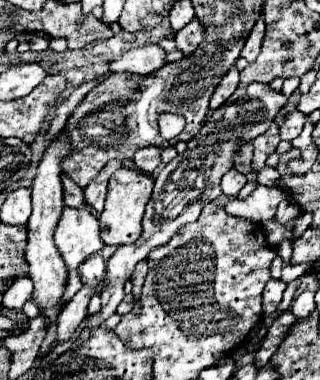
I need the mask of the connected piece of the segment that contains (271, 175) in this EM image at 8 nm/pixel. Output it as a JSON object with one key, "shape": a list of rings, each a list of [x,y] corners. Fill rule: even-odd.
{"shape":[[[267,165],[257,172],[257,182],[268,187],[276,186],[280,178],[281,175],[276,169]]]}

